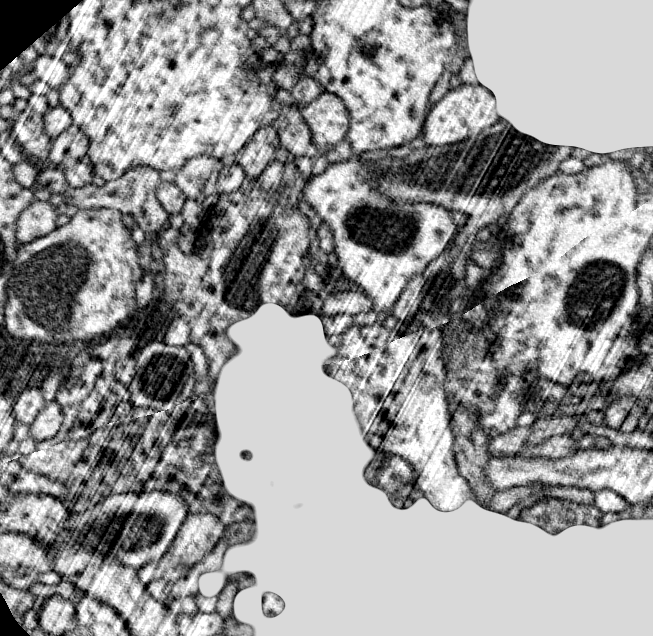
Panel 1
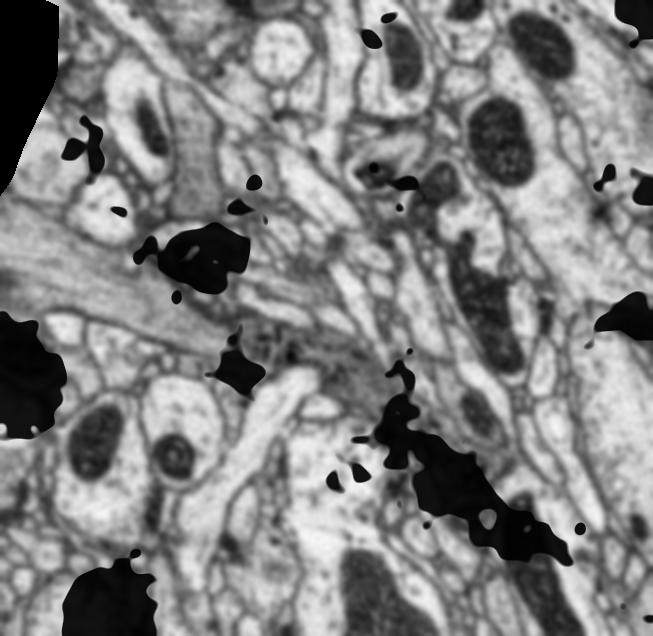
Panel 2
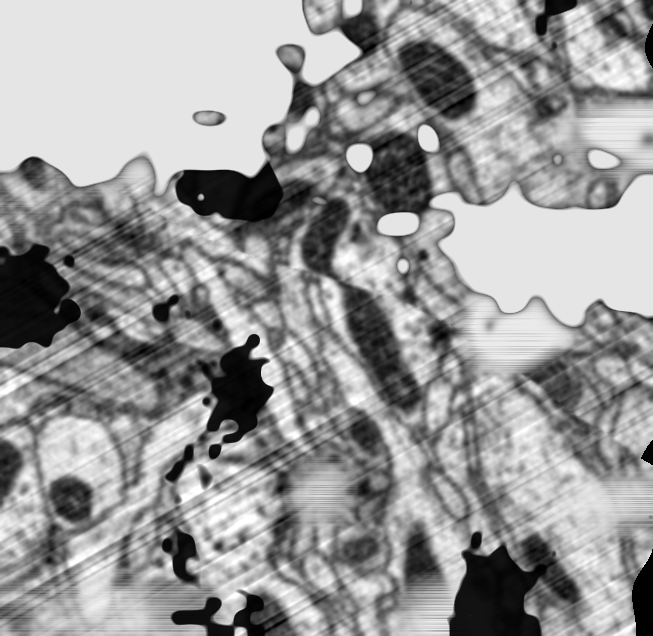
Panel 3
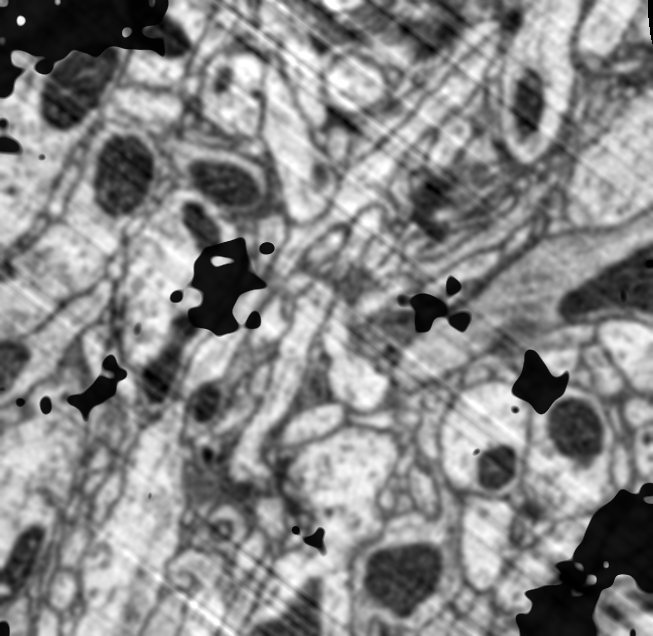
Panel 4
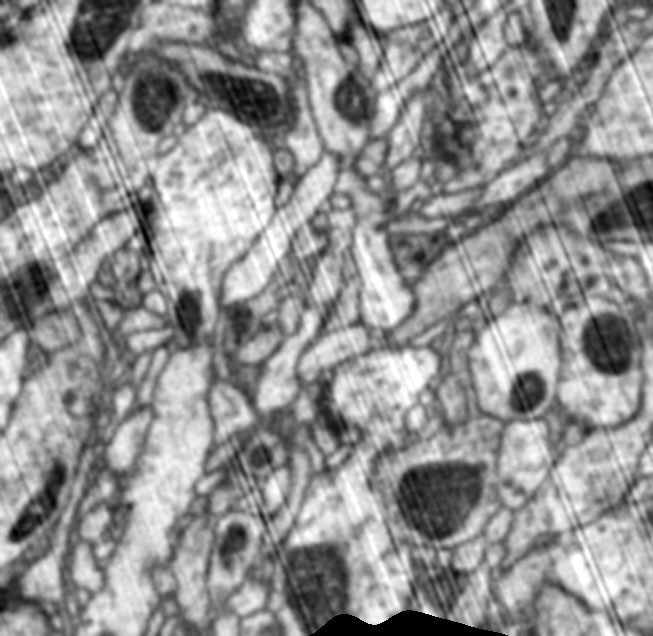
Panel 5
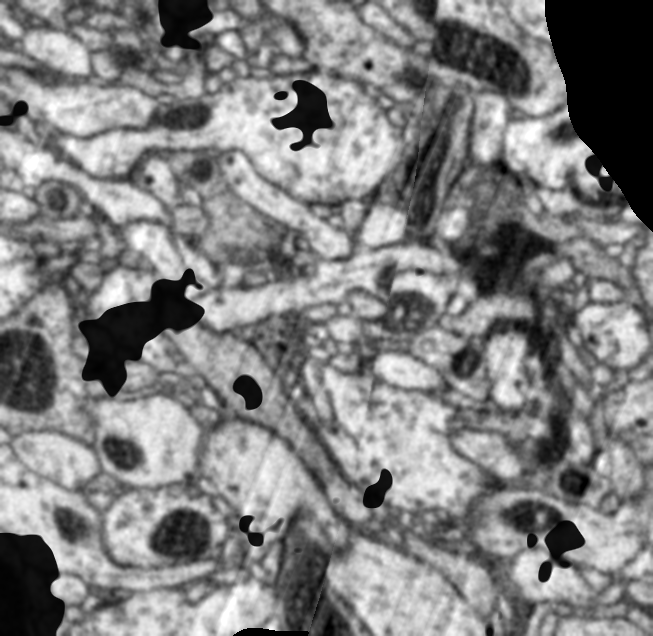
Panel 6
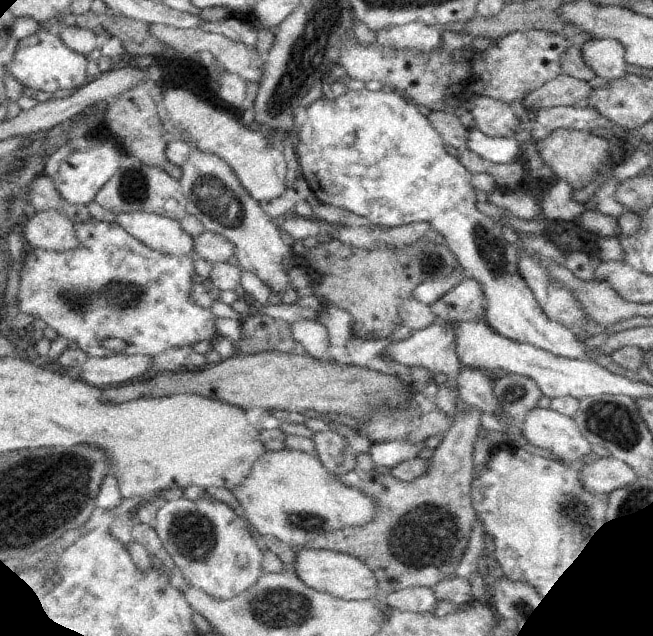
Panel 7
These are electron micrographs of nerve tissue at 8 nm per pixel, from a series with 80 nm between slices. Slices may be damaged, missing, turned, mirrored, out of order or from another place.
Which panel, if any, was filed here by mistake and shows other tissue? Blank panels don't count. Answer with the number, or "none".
1

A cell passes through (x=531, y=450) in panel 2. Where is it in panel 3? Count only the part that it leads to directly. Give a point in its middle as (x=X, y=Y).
(x=457, y=504)

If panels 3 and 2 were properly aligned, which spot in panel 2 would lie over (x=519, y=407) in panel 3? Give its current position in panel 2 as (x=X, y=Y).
(x=625, y=380)

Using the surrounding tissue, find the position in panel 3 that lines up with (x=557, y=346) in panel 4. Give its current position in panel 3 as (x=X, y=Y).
(x=5, y=384)

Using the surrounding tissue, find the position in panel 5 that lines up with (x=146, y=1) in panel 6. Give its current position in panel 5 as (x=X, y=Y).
(x=73, y=365)

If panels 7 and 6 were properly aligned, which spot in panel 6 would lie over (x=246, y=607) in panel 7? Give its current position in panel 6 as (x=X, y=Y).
(x=98, y=549)

